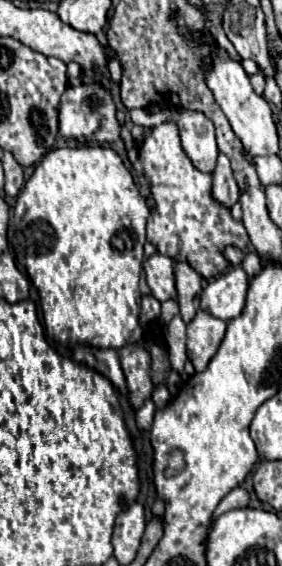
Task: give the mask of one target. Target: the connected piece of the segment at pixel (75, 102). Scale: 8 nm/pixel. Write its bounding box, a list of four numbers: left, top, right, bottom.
[58,84,120,144]

